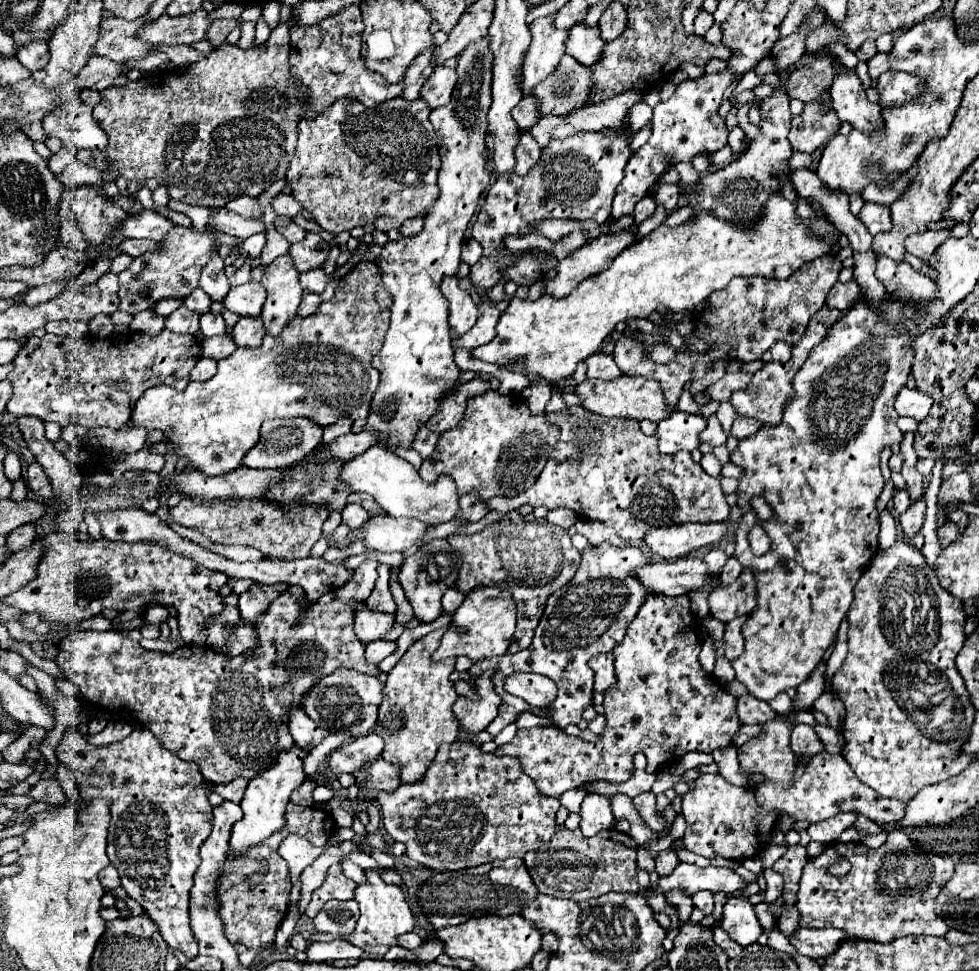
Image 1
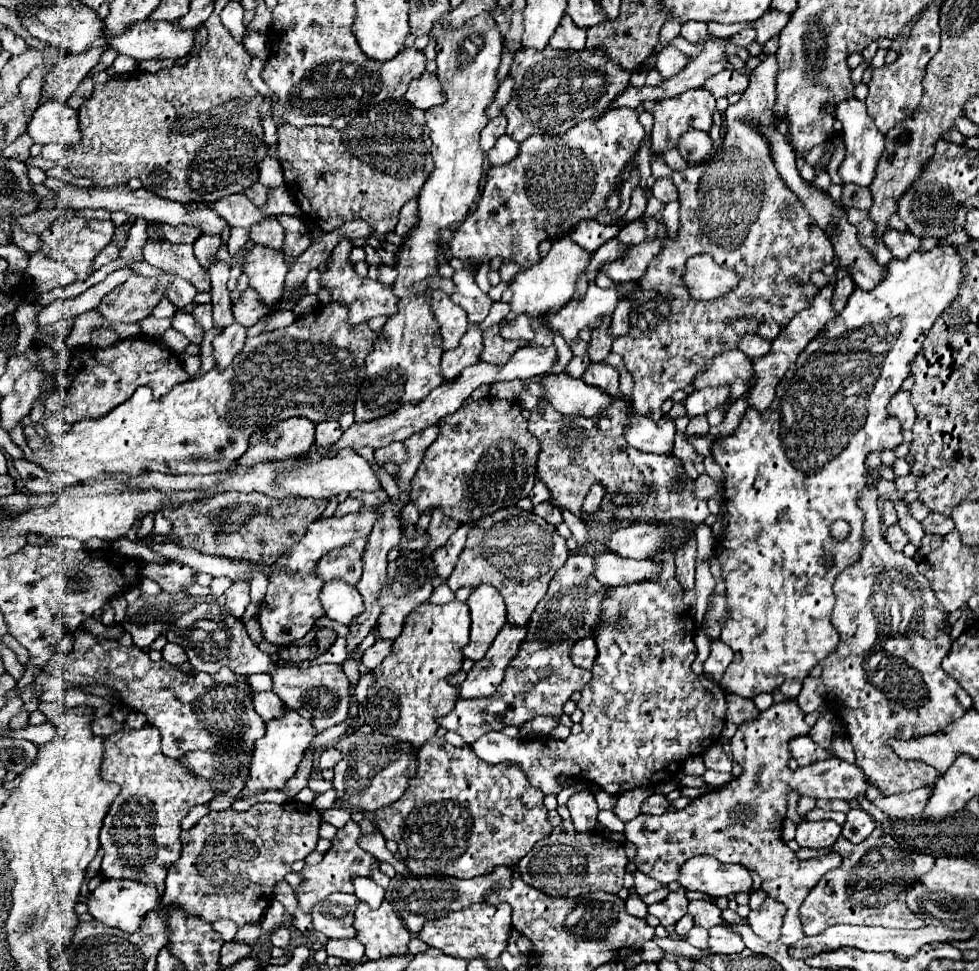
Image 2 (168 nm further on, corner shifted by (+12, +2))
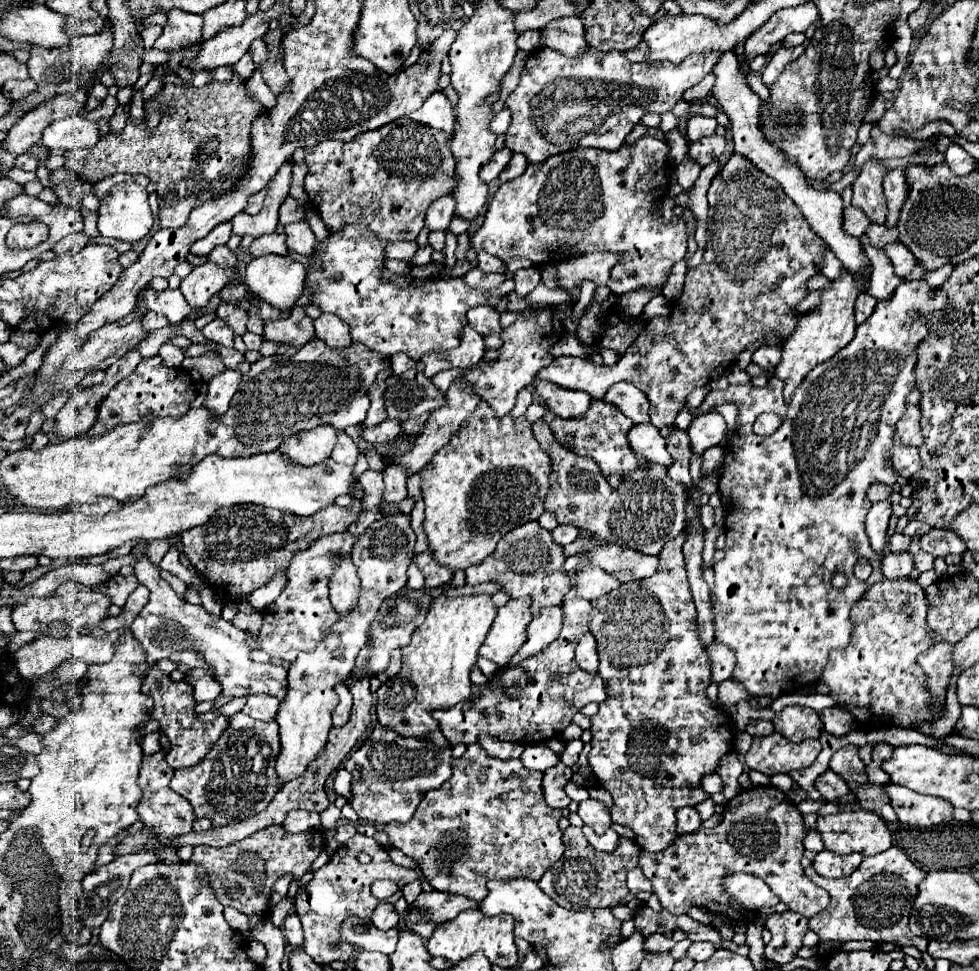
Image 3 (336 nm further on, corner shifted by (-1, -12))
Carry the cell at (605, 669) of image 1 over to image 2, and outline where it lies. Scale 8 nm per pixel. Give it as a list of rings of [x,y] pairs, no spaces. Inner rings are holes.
[[[584,636],[582,640],[578,640],[572,648],[570,648],[570,658],[576,666],[580,668],[586,668],[590,670],[592,664],[594,664],[594,658],[596,658],[598,650],[594,646],[594,638],[592,636]]]

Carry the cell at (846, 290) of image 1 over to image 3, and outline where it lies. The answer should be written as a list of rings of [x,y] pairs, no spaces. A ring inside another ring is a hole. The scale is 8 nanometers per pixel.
[[[861,292],[857,296],[857,302],[855,302],[855,320],[857,320],[857,324],[863,324],[871,316],[875,304],[877,304],[877,300],[867,292]]]

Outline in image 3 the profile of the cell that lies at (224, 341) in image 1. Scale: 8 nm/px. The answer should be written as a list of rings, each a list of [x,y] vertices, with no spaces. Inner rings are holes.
[[[223,244],[223,246],[217,246],[217,248],[207,256],[207,260],[213,262],[213,264],[217,264],[217,266],[221,266],[221,268],[227,268],[227,270],[235,270],[235,266],[237,266],[235,254],[233,254],[225,244]]]

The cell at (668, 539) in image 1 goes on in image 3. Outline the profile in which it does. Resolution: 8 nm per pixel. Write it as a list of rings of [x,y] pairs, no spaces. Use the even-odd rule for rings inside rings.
[[[595,546],[589,550],[589,562],[615,574],[621,582],[651,578],[657,572],[657,556],[647,556],[623,546]]]

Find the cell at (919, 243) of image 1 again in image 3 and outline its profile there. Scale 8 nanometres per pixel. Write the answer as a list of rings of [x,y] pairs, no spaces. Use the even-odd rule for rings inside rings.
[[[893,242],[893,244],[887,244],[883,250],[885,250],[887,256],[891,258],[891,262],[893,262],[893,266],[895,266],[895,274],[897,274],[899,278],[905,278],[905,276],[913,270],[913,266],[917,264],[915,256],[911,254],[911,250],[909,250],[905,244]]]

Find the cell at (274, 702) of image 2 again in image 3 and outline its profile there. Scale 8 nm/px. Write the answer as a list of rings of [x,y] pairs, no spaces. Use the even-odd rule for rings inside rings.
[[[255,694],[255,696],[249,696],[243,712],[255,720],[261,720],[261,722],[275,720],[275,712],[279,712],[279,700],[275,700],[275,696]]]

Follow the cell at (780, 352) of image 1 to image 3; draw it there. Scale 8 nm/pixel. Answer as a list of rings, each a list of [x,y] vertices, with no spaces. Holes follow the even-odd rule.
[[[777,344],[759,346],[751,358],[751,362],[755,362],[757,366],[761,366],[765,370],[773,370],[779,364],[779,360],[781,360],[781,346],[777,346]]]

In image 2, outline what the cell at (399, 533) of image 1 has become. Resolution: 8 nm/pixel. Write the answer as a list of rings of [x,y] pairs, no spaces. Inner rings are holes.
[[[356,512],[340,518],[332,516],[316,520],[308,526],[304,538],[298,544],[294,544],[290,550],[286,550],[282,558],[278,558],[278,562],[274,562],[274,570],[268,576],[268,592],[260,602],[260,612],[258,612],[258,622],[266,642],[274,646],[288,646],[302,640],[310,632],[316,618],[324,616],[322,604],[318,602],[318,590],[322,588],[322,580],[314,574],[316,564],[330,550],[346,546],[354,542],[354,538],[368,536],[374,522],[376,522],[374,512]]]

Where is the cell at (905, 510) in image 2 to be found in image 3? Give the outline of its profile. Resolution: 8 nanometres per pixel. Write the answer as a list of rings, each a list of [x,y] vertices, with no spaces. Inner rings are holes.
[[[913,536],[909,552],[911,552],[913,558],[915,558],[915,568],[917,568],[919,572],[923,572],[923,570],[929,570],[929,568],[933,566],[933,556],[927,556],[927,552],[923,552],[923,548],[919,548],[919,540],[921,540],[919,536]]]

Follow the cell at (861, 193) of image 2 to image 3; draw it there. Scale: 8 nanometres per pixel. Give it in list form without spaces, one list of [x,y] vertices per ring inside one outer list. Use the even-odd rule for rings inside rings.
[[[849,206],[843,210],[843,224],[845,224],[845,232],[851,236],[861,236],[865,234],[867,226],[871,224],[871,220],[867,220],[865,212],[859,212],[859,208]]]

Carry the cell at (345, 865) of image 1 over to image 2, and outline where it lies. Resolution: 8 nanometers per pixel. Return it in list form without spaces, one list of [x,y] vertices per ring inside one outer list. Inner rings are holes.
[[[356,878],[354,888],[356,888],[354,894],[358,896],[358,900],[366,902],[370,908],[378,908],[384,902],[384,888],[370,878]]]

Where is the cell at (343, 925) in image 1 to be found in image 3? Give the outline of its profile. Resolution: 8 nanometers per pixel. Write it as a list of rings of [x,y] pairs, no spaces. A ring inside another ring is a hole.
[[[349,916],[341,924],[341,940],[357,950],[377,950],[383,954],[391,954],[397,946],[397,938],[399,938],[397,928],[383,932],[375,928],[369,918]]]

